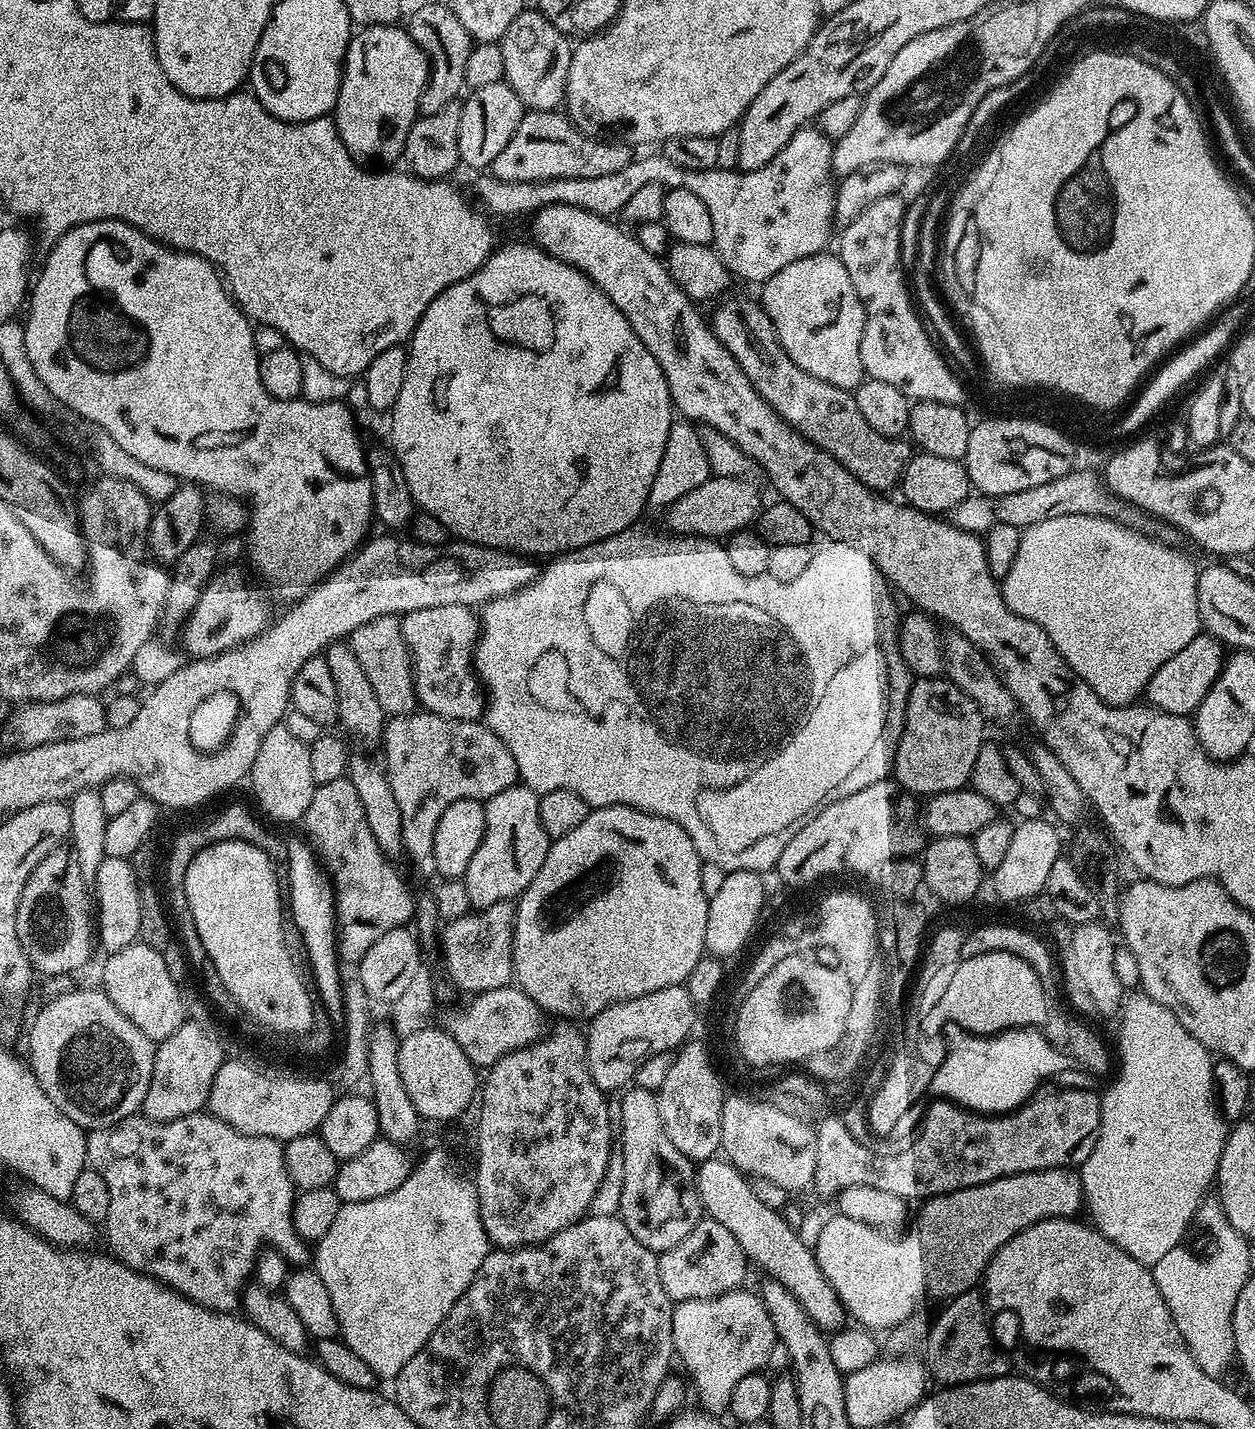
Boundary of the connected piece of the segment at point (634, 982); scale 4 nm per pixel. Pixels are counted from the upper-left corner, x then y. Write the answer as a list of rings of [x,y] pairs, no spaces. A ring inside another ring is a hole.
[[[612,804],[609,808],[592,808],[586,822],[581,822],[570,834],[562,834],[562,838],[551,841],[546,854],[546,862],[542,862],[542,870],[530,882],[530,886],[518,898],[516,904],[516,937],[512,947],[512,971],[515,983],[545,1013],[552,1012],[556,1018],[580,1019],[597,1016],[606,1006],[617,1004],[630,998],[638,998],[642,994],[650,994],[654,990],[662,990],[666,986],[684,984],[690,970],[698,966],[698,962],[706,955],[706,918],[708,917],[707,896],[702,890],[700,881],[700,865],[702,861],[690,834],[682,830],[674,822],[666,818],[658,818],[654,814],[639,812],[621,804]]]

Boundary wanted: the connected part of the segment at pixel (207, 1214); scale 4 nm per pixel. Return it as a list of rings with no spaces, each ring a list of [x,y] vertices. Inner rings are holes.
[[[205,1110],[203,1112],[195,1112],[189,1116],[183,1116],[182,1118],[174,1118],[170,1122],[158,1122],[156,1120],[150,1120],[143,1114],[137,1114],[135,1116],[127,1116],[125,1120],[119,1120],[116,1124],[112,1125],[111,1128],[94,1128],[87,1133],[88,1137],[88,1158],[87,1163],[94,1170],[98,1170],[98,1174],[102,1174],[103,1180],[106,1182],[106,1187],[110,1189],[110,1214],[102,1221],[102,1228],[108,1231],[108,1244],[110,1247],[111,1255],[115,1256],[116,1259],[121,1260],[126,1267],[132,1268],[136,1272],[141,1272],[147,1276],[153,1276],[154,1279],[160,1281],[162,1284],[168,1285],[173,1288],[176,1292],[181,1292],[182,1295],[188,1300],[193,1300],[195,1304],[200,1304],[203,1308],[211,1308],[214,1312],[227,1312],[231,1313],[232,1308],[241,1303],[242,1293],[249,1283],[250,1277],[253,1275],[256,1259],[260,1257],[262,1249],[267,1245],[269,1248],[275,1248],[276,1251],[281,1252],[284,1255],[285,1260],[288,1261],[289,1265],[292,1266],[304,1266],[309,1263],[310,1260],[310,1244],[309,1241],[305,1240],[304,1237],[298,1234],[296,1229],[296,1223],[292,1221],[292,1208],[296,1205],[296,1198],[298,1195],[297,1189],[292,1183],[290,1174],[286,1170],[286,1162],[284,1161],[284,1144],[279,1140],[271,1140],[265,1136],[248,1136],[245,1132],[239,1132],[234,1130],[234,1126],[230,1126],[226,1122],[222,1122],[218,1117],[212,1115],[211,1112]]]

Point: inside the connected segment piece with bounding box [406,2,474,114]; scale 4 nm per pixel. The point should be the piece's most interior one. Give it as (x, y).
(447, 44)

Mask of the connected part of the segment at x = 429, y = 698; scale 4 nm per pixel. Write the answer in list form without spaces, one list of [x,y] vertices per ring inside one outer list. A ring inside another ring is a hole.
[[[430,606],[430,610],[414,610],[403,617],[400,629],[404,635],[404,644],[408,647],[408,654],[412,658],[412,674],[416,681],[416,699],[419,707],[425,712],[433,712],[442,718],[451,720],[474,720],[479,721],[486,712],[486,692],[482,687],[482,681],[476,675],[474,657],[476,655],[476,641],[480,638],[480,616],[469,606]]]

